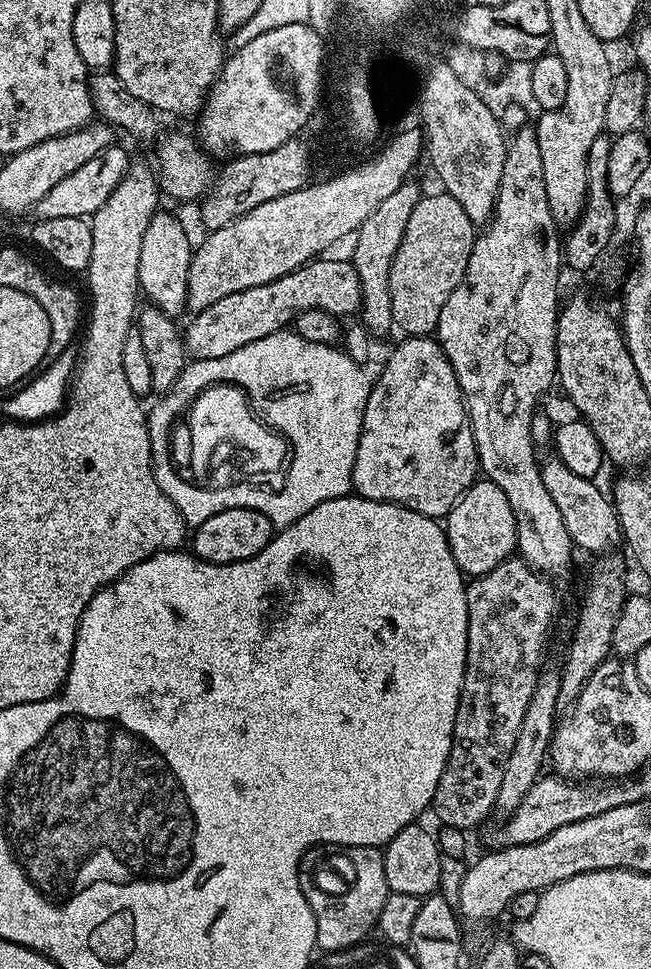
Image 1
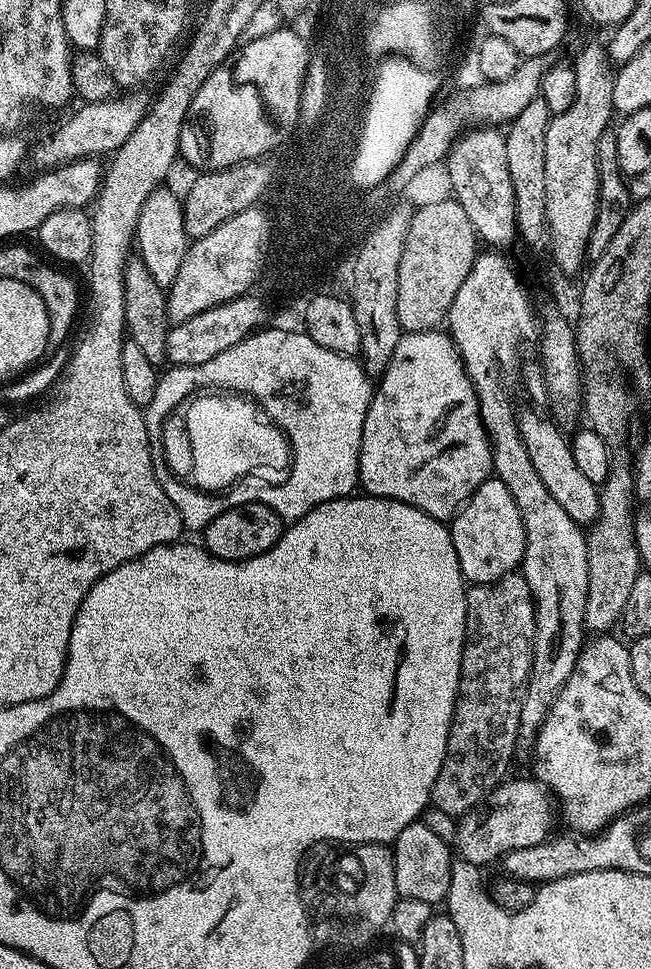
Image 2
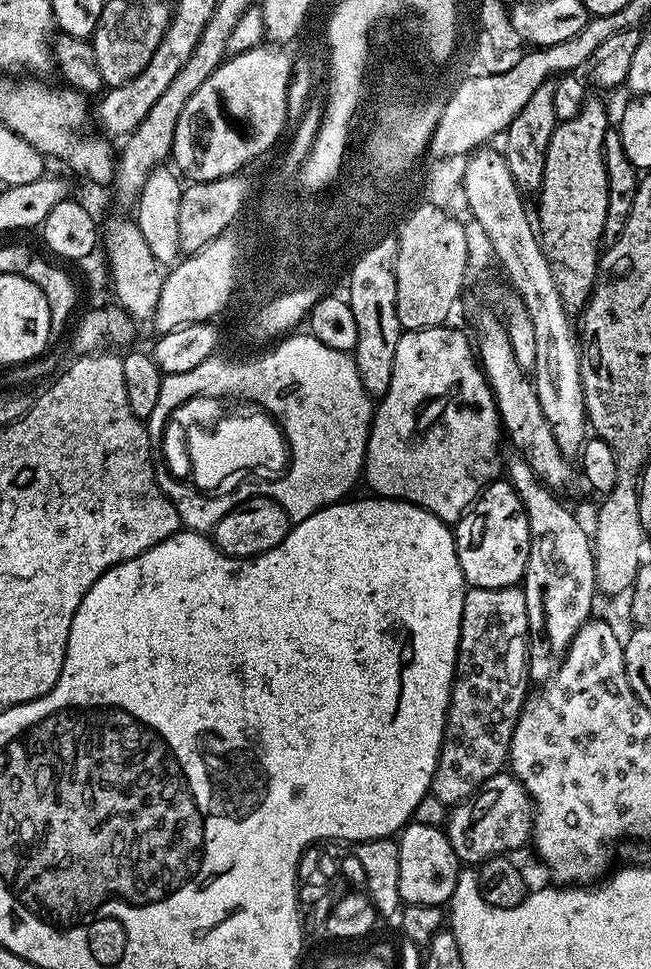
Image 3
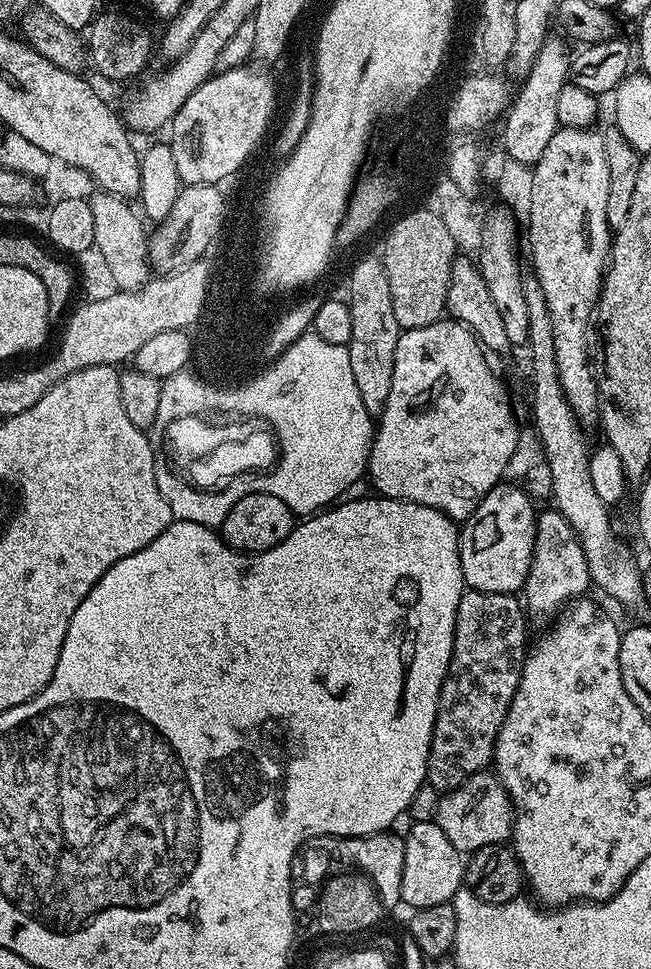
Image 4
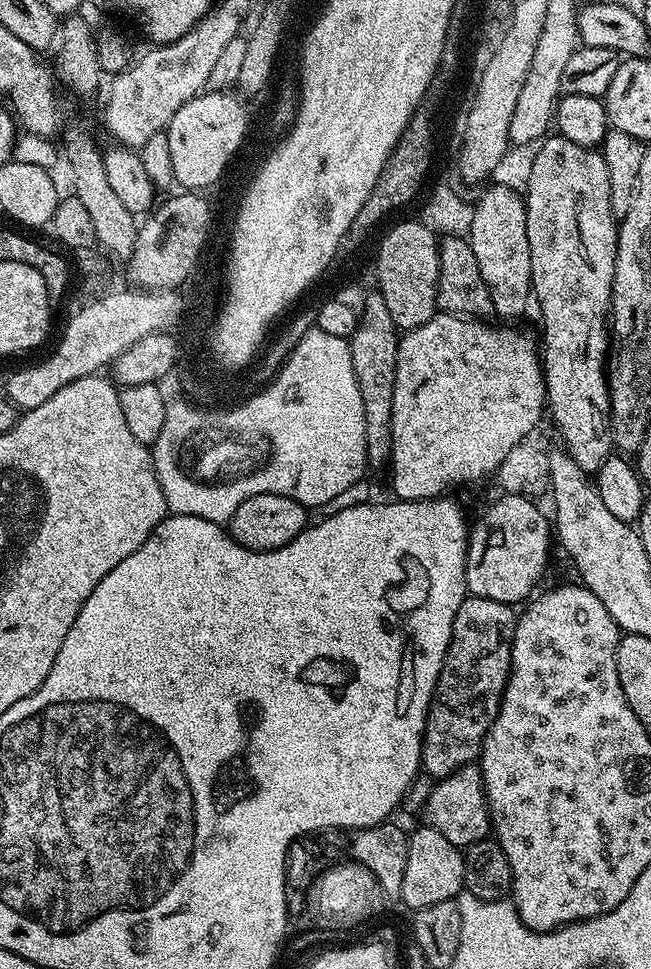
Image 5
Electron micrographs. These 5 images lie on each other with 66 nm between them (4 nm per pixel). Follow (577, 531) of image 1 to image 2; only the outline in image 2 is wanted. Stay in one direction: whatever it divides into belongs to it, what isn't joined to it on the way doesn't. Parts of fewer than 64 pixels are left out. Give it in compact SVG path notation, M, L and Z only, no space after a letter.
M524 410L519 413L518 419L526 454L530 454L530 462L534 462L534 470L538 478L542 478L546 490L550 490L558 506L562 506L562 510L566 510L566 514L570 514L576 524L591 526L600 510L600 489L594 482L590 482L590 478L586 478L586 474L582 474L582 470L578 470L569 437L564 437L559 426L551 424L548 416Z

